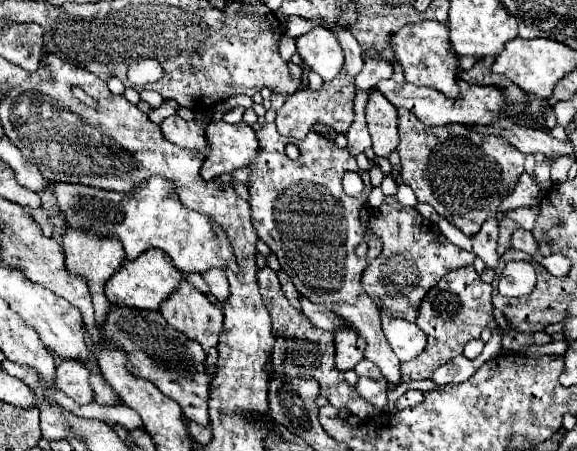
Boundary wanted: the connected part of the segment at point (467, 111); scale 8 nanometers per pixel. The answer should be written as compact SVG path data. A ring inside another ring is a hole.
M383 80L375 86L395 108L407 108L411 110L423 124L427 126L441 126L441 124L463 124L463 126L473 126L473 124L489 124L491 120L497 118L507 118L501 108L505 108L503 102L503 92L495 86L473 86L467 82L459 82L461 86L461 98L459 100L449 100L441 92L433 88L399 88L397 82L393 80Z

